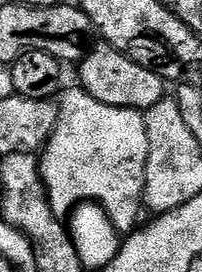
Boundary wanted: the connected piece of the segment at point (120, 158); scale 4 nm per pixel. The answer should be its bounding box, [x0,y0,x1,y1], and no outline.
[40,86,150,233]

